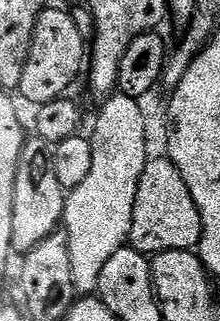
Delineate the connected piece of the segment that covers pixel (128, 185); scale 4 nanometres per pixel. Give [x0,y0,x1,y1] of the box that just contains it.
[65,92,148,271]

